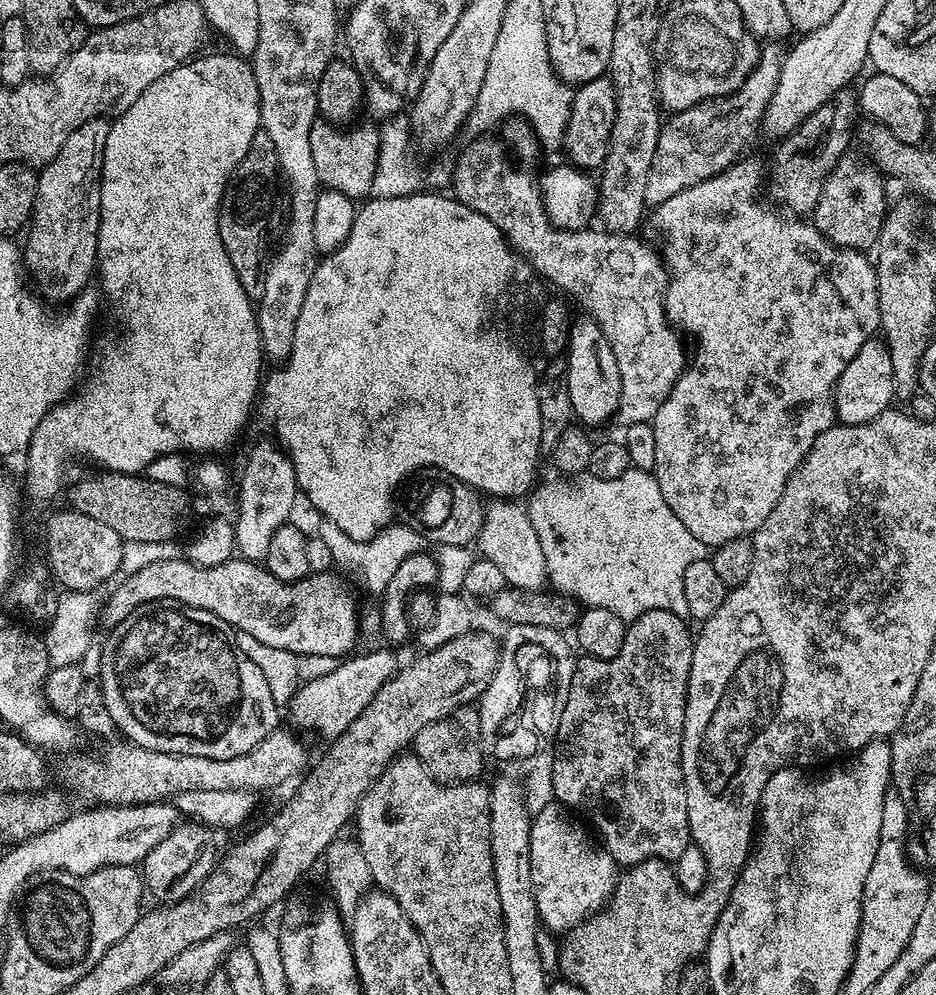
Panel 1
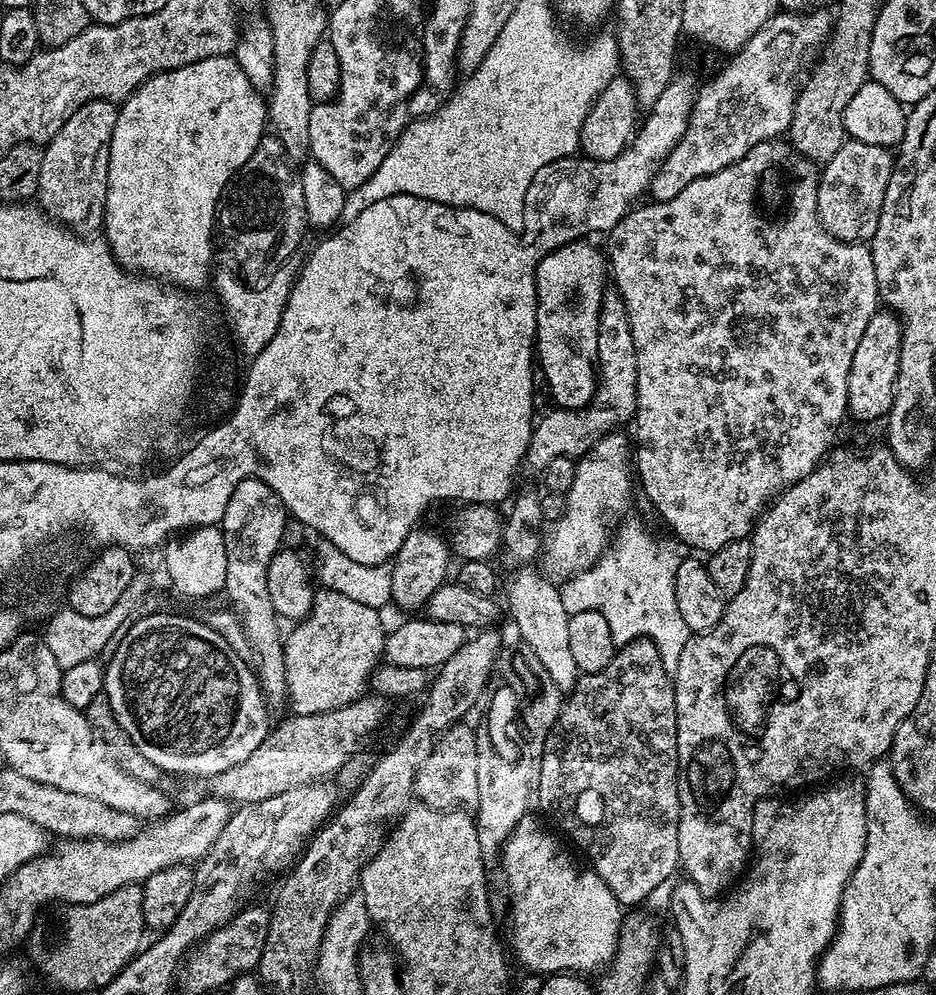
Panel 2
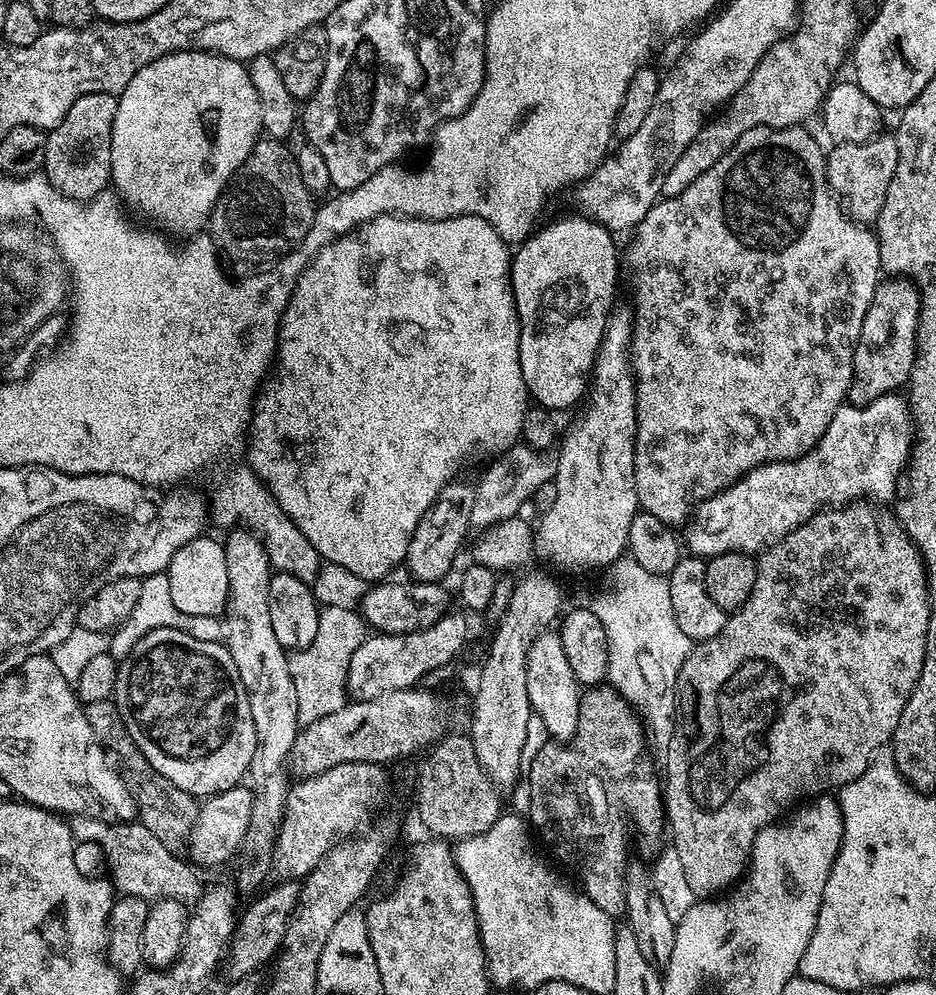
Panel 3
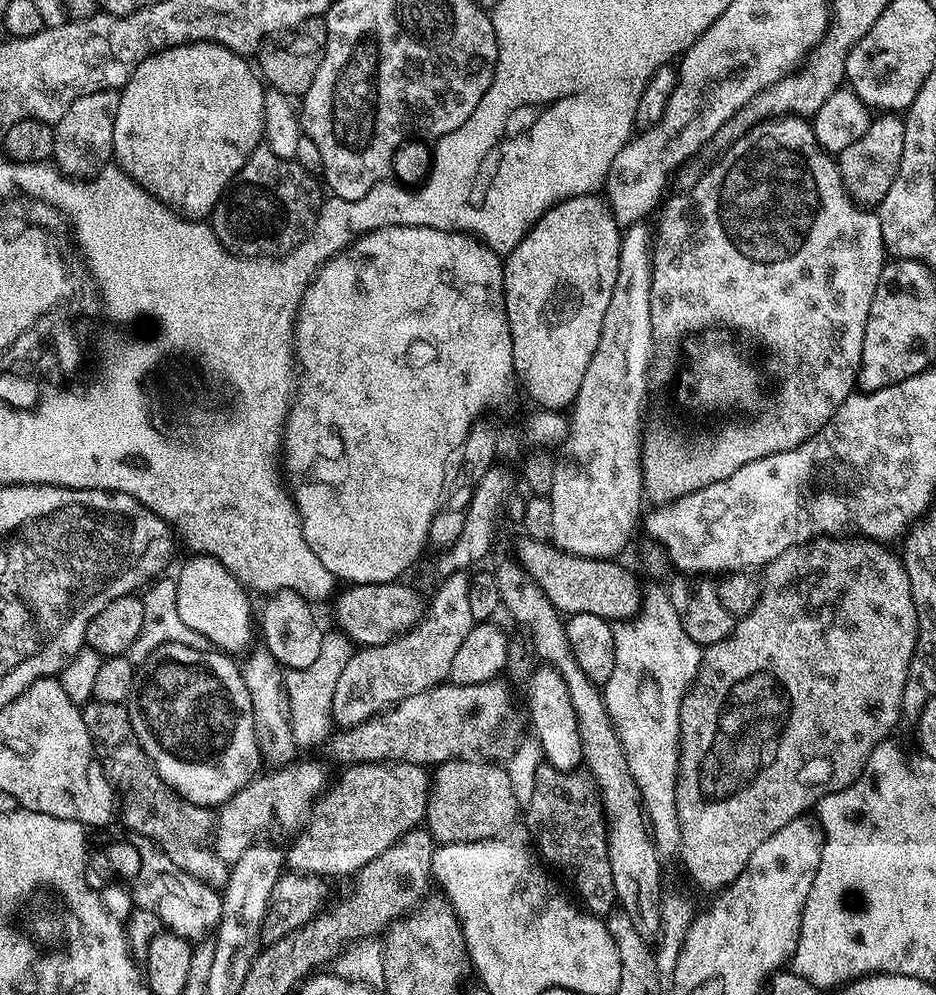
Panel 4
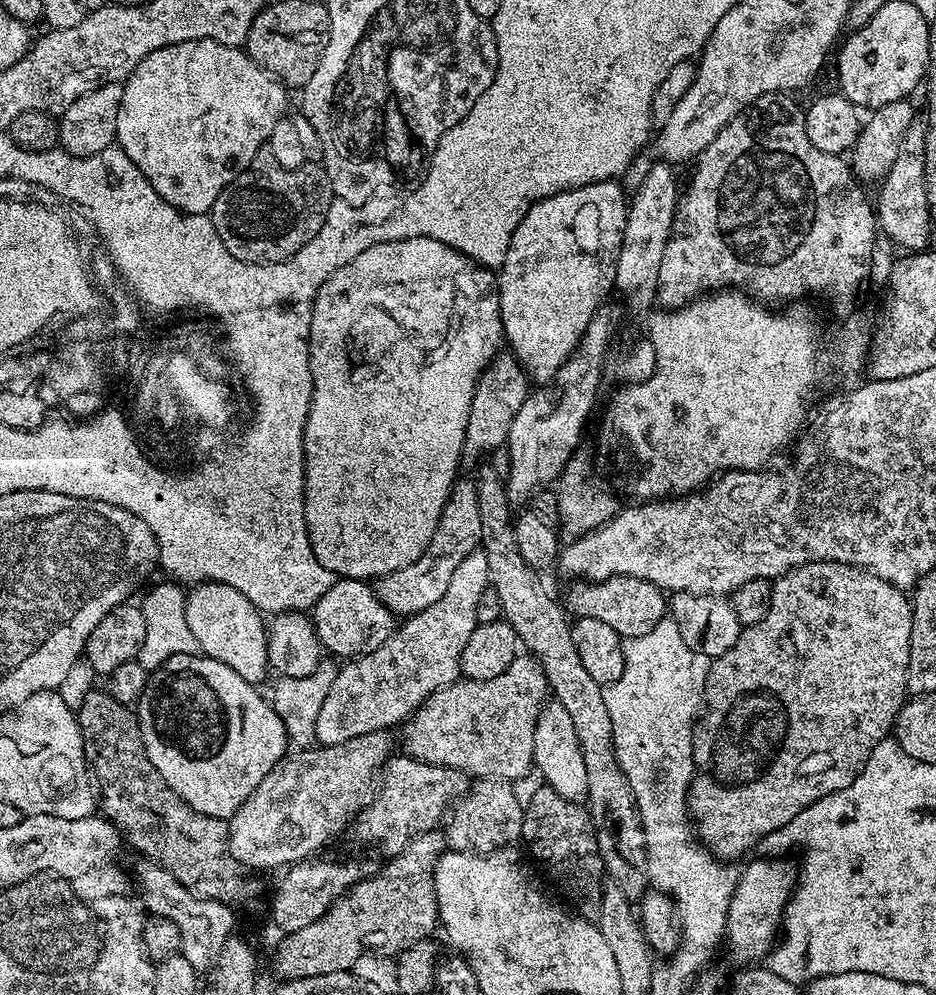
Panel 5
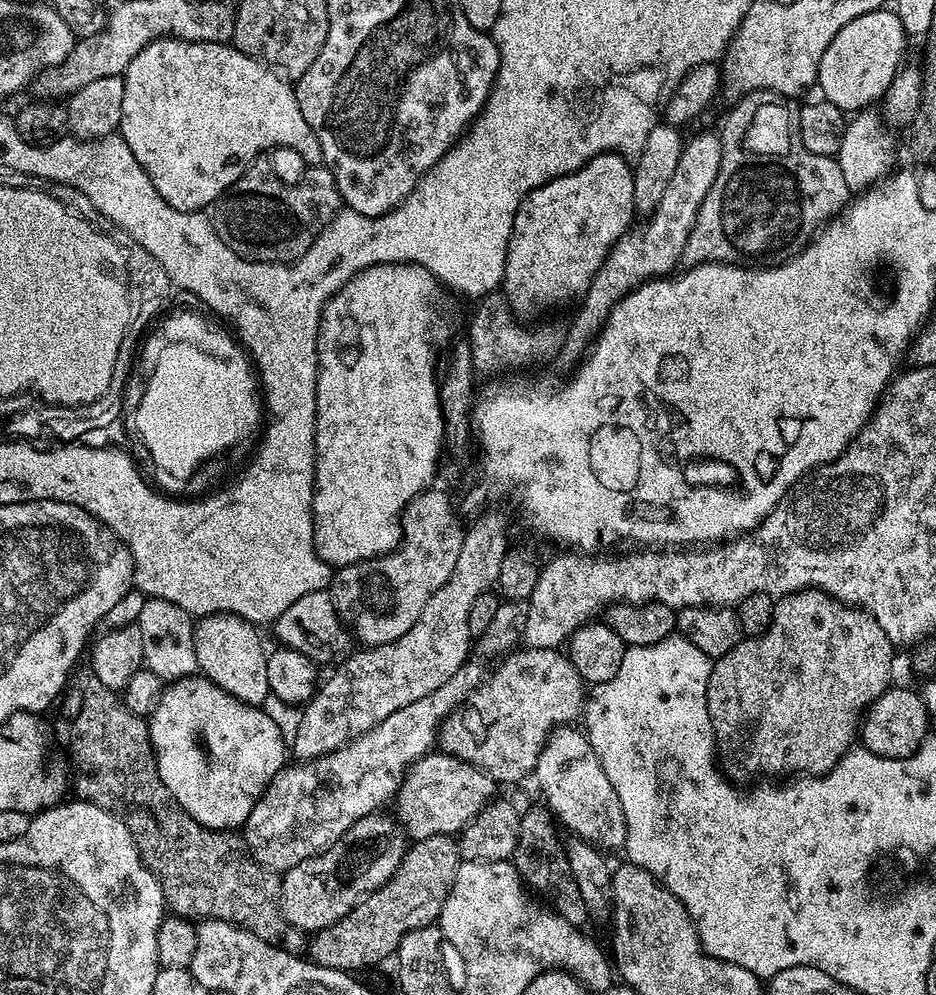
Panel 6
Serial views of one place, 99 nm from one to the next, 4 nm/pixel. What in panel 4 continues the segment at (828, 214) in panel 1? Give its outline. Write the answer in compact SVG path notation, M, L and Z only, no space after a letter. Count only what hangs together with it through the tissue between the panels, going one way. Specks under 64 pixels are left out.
M880 114L871 121L862 138L844 152L839 153L840 173L848 195L861 206L876 206L890 190L894 178L898 174L898 166L902 162L902 138L904 137L904 121L896 114Z

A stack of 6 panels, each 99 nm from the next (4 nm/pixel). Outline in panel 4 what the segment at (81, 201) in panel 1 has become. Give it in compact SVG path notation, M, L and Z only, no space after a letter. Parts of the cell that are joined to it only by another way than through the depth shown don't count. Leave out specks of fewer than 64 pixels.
M115 88L98 90L94 94L82 94L78 102L62 114L62 118L57 120L54 125L54 150L52 151L52 160L57 168L70 178L87 178L96 175L101 168L105 167L114 156L114 122L118 114L118 102L120 101L120 92Z

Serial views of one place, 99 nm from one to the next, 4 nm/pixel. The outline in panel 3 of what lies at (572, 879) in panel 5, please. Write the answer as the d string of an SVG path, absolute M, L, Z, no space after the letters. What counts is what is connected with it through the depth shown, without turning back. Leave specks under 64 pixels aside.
M595 685L581 693L578 726L571 741L550 740L526 768L530 792L530 810L526 816L535 835L552 847L553 854L566 867L572 868L584 895L613 918L621 917L627 906L624 874L629 859L628 830L617 822L631 820L643 840L650 844L656 843L666 830L663 785L648 756L646 742L646 729L629 702L609 685Z

